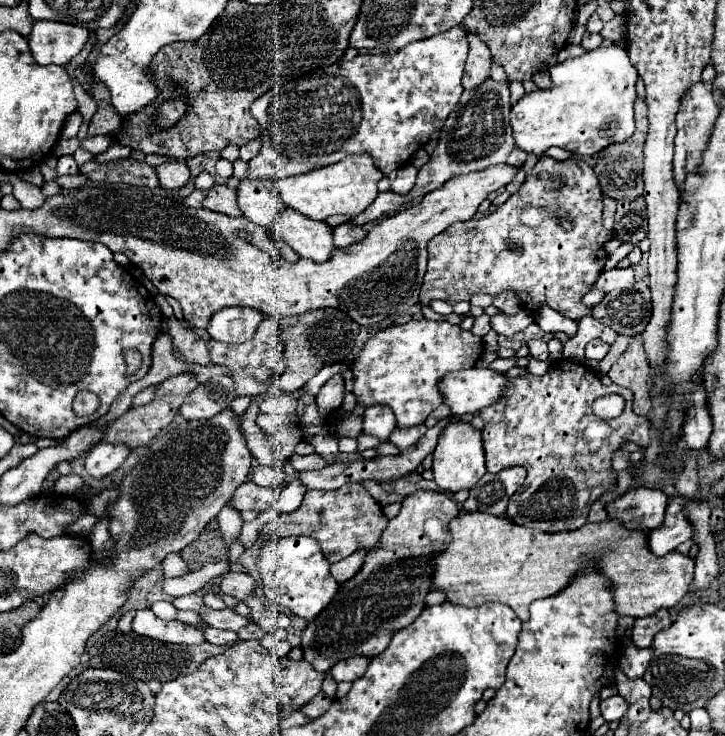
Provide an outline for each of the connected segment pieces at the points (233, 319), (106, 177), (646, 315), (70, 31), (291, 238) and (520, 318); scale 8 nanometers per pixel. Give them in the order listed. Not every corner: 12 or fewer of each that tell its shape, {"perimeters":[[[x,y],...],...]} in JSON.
{"perimeters":[[[223,308],[211,316],[213,340],[241,344],[253,338],[263,314]],[[135,158],[91,160],[79,174],[92,181],[159,186],[155,170]],[[645,282],[609,292],[593,318],[637,336],[651,318]],[[33,22],[27,36],[37,64],[65,66],[89,30],[65,22]],[[289,206],[273,230],[301,258],[319,264],[335,250],[331,228]],[[525,310],[515,316],[495,314],[491,328],[497,334],[513,336],[531,324]]]}

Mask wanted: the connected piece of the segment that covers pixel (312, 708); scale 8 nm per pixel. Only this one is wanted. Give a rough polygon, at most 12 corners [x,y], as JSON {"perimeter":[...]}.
{"perimeter":[[321,692],[301,712],[319,718],[329,710],[333,700]]}

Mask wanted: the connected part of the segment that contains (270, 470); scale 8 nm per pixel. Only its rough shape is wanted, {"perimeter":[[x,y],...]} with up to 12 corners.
{"perimeter":[[255,466],[251,478],[259,486],[275,488],[285,472]]}

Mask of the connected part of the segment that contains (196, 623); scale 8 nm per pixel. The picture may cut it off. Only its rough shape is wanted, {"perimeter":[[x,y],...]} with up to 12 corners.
{"perimeter":[[179,610],[177,620],[193,628],[203,628],[195,612]]}

